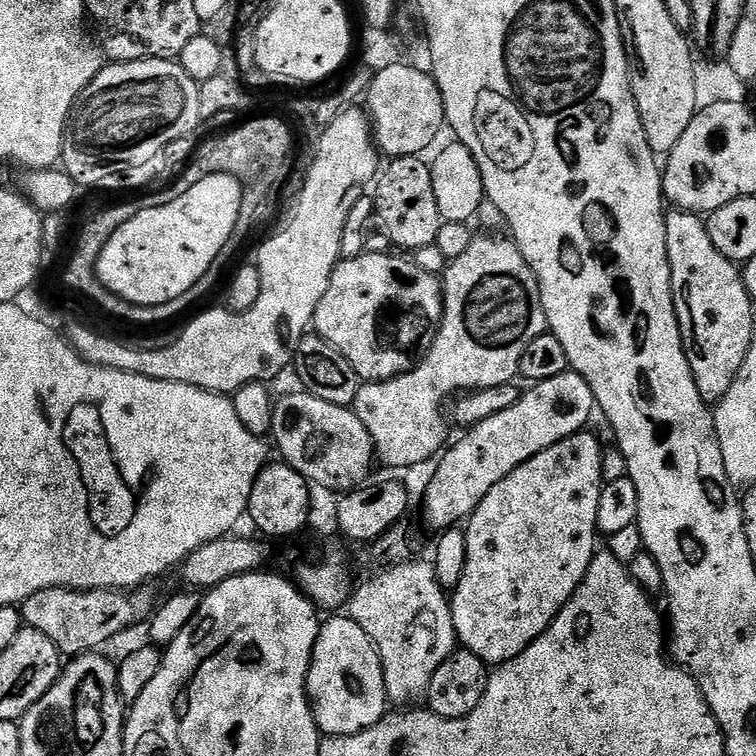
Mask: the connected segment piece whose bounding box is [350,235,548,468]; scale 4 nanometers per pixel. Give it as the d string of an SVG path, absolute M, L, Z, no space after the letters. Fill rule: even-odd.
M477 235L470 242L470 246L466 246L466 250L462 250L462 255L459 256L459 258L454 258L447 267L448 269L445 270L444 276L442 275L444 313L440 319L440 329L436 332L435 338L432 339L432 347L419 357L418 363L413 366L409 372L403 372L400 376L395 376L389 380L361 383L358 394L356 395L356 401L350 406L352 411L356 413L356 417L362 422L362 426L366 426L366 430L370 434L375 459L379 461L379 463L381 460L388 468L416 468L419 464L426 463L432 455L435 457L437 453L445 447L444 439L448 436L449 421L446 419L446 405L449 401L451 401L457 393L476 392L479 388L493 388L494 386L513 383L513 381L520 376L520 363L522 362L522 354L526 354L526 346L530 346L530 342L534 342L534 338L545 335L548 326L548 319L542 310L542 298L538 290L536 275L530 270L526 258L522 258L520 248L517 246L515 240L511 238L495 240L492 236Z

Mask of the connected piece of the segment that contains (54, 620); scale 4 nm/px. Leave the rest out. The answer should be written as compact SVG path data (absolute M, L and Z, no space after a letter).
M141 586L131 594L124 590L99 588L82 592L79 588L51 588L30 594L22 605L22 620L34 630L42 630L65 657L95 653L107 640L124 632L140 615L151 617L154 611L151 587Z

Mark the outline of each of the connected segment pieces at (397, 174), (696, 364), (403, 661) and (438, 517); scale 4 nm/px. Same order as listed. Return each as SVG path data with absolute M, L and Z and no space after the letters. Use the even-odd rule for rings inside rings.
M397 156L392 164L379 173L374 188L374 216L380 220L384 236L393 244L393 249L429 248L435 245L438 230L442 223L438 210L438 201L431 181L429 161L420 156Z
M672 210L664 221L674 310L678 314L686 362L690 362L698 394L715 402L730 390L730 382L742 370L746 350L750 350L754 302L744 285L741 269L710 242L707 223L697 213Z
M427 559L415 560L377 571L380 573L373 580L353 591L346 605L347 615L366 630L378 650L386 694L393 705L412 706L415 700L423 701L434 670L458 648L449 597L440 587L431 563Z
M569 370L557 374L555 378L535 381L529 388L532 388L529 392L521 391L518 402L514 402L510 410L502 410L502 414L494 414L467 429L463 433L464 437L439 457L440 465L433 470L432 477L428 480L428 489L424 492L424 520L433 528L433 533L439 534L446 528L455 528L461 522L467 521L482 502L482 498L486 498L486 494L490 494L490 490L494 490L494 486L498 486L502 478L518 470L522 462L530 462L534 454L542 454L542 450L550 450L550 446L585 431L589 427L588 419L592 412L597 411L596 399L586 378L574 371Z

